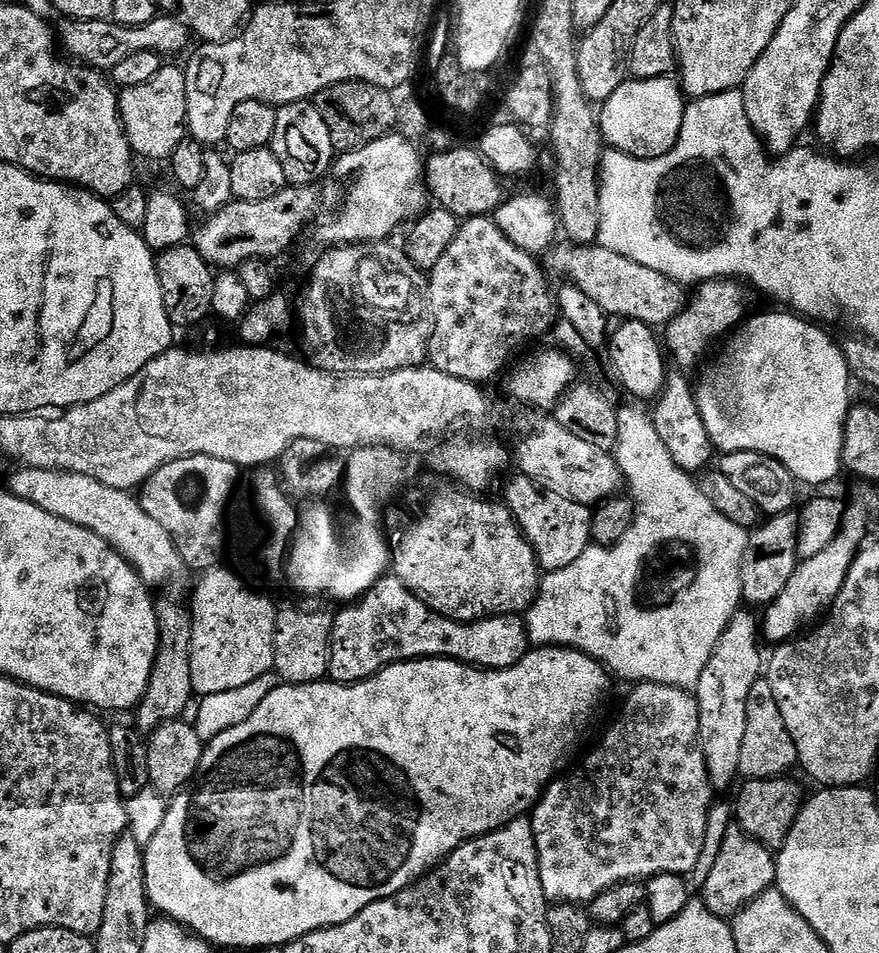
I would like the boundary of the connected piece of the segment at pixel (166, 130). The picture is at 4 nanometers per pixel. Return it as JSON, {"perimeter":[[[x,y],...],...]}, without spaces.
{"perimeter":[[[161,66],[149,84],[130,86],[119,93],[120,117],[124,133],[137,157],[167,161],[186,138],[188,111],[186,110],[186,78],[184,68]]]}

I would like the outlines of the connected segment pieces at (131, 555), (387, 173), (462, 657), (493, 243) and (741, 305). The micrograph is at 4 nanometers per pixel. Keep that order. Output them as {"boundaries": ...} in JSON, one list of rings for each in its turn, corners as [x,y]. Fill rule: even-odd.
{"boundaries":[[[[21,467],[6,481],[9,492],[18,498],[29,500],[34,506],[82,526],[98,538],[102,538],[123,560],[140,573],[140,579],[149,586],[168,584],[171,580],[180,580],[186,573],[186,565],[178,554],[176,544],[162,530],[150,514],[140,505],[139,499],[131,491],[112,489],[87,477],[86,474]]],[[[391,134],[380,137],[355,152],[345,152],[335,161],[335,175],[348,176],[348,193],[344,196],[344,205],[341,206],[340,213],[329,224],[320,228],[320,240],[324,246],[387,241],[399,230],[400,224],[407,225],[425,212],[430,204],[430,193],[424,179],[425,161],[422,156],[420,160],[420,152],[416,148],[419,147],[406,137]]],[[[395,574],[384,575],[378,582],[374,582],[372,588],[365,591],[359,600],[345,603],[341,608],[344,609],[340,613],[337,611],[332,617],[332,641],[330,642],[328,676],[331,683],[334,684],[358,684],[362,680],[368,680],[372,676],[378,675],[383,668],[388,668],[392,664],[403,664],[405,660],[460,660],[463,664],[470,664],[477,668],[509,668],[518,662],[522,662],[522,658],[530,650],[528,626],[523,615],[488,616],[485,620],[476,620],[472,624],[463,624],[430,610],[417,596],[410,594],[410,590],[406,590],[406,586],[402,586],[402,582]]],[[[492,218],[465,219],[458,230],[458,238],[450,242],[446,254],[438,258],[438,266],[431,268],[426,280],[426,308],[432,321],[427,363],[442,370],[442,374],[469,380],[472,384],[483,385],[484,380],[494,379],[525,351],[527,344],[542,339],[551,330],[552,323],[557,322],[557,303],[553,289],[548,289],[547,279],[541,261],[510,242]]],[[[725,278],[706,280],[691,293],[688,305],[682,310],[682,314],[678,314],[678,318],[674,318],[666,326],[667,351],[671,359],[673,356],[681,364],[677,364],[681,369],[689,370],[688,368],[694,367],[696,363],[699,365],[705,359],[703,356],[707,354],[708,347],[719,336],[727,337],[729,333],[740,327],[750,312],[747,291],[749,292],[749,289],[741,281],[735,278]]]]}

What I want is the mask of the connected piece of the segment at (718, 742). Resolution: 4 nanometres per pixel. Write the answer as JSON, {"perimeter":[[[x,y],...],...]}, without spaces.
{"perimeter":[[[741,610],[737,612],[734,619],[730,622],[730,626],[726,626],[722,638],[718,638],[718,642],[714,646],[714,654],[710,654],[710,662],[706,662],[706,670],[702,670],[702,678],[697,682],[694,689],[696,705],[698,706],[698,722],[700,723],[700,743],[704,746],[704,757],[706,758],[706,766],[710,774],[710,782],[717,793],[726,791],[735,780],[738,780],[740,763],[742,762],[742,738],[746,734],[746,710],[750,702],[750,690],[754,686],[754,682],[761,680],[766,672],[766,652],[764,656],[763,650],[760,649],[760,644],[762,645],[762,624],[757,617],[755,620],[747,611],[748,610]]]}

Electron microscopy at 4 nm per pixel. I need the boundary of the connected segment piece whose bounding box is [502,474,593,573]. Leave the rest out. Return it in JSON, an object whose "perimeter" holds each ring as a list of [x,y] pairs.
{"perimeter":[[[516,474],[509,482],[502,500],[508,505],[517,526],[523,530],[525,538],[536,551],[536,560],[545,573],[557,572],[570,566],[570,562],[582,558],[582,554],[593,543],[593,509],[586,504],[570,502],[570,498],[562,498],[562,494],[554,494],[554,490],[534,483],[529,476]]]}

